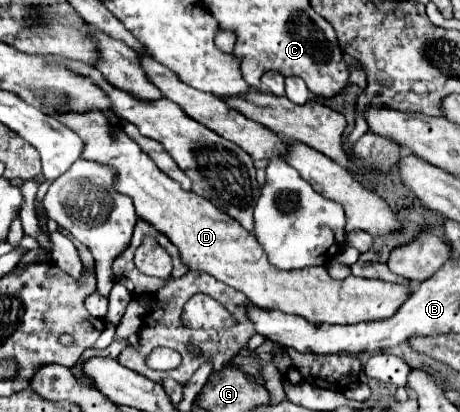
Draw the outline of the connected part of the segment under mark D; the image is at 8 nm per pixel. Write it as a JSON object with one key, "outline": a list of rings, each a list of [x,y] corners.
{"outline":[[[58,111],[50,113],[50,117],[56,117],[68,129],[76,131],[80,139],[84,139],[82,159],[116,169],[116,191],[132,197],[138,217],[152,223],[156,231],[166,235],[178,247],[180,259],[188,263],[188,269],[204,271],[236,291],[242,291],[262,309],[278,309],[300,315],[318,325],[348,325],[392,317],[410,295],[410,289],[378,279],[350,275],[344,281],[336,281],[328,275],[326,267],[304,267],[292,271],[276,269],[270,265],[260,243],[250,231],[240,227],[240,223],[236,223],[230,215],[216,209],[208,199],[192,191],[184,191],[180,183],[164,175],[164,171],[160,171],[156,163],[144,155],[144,151],[140,151],[122,127],[110,123],[102,111]]]}

